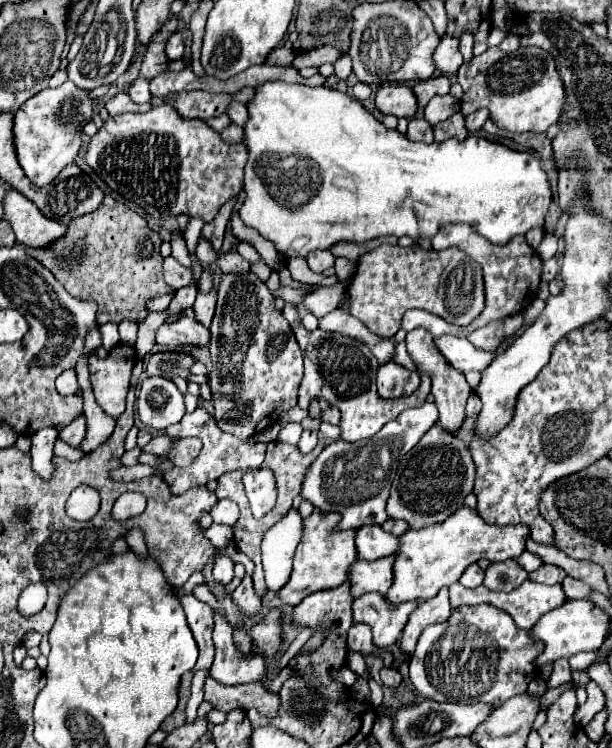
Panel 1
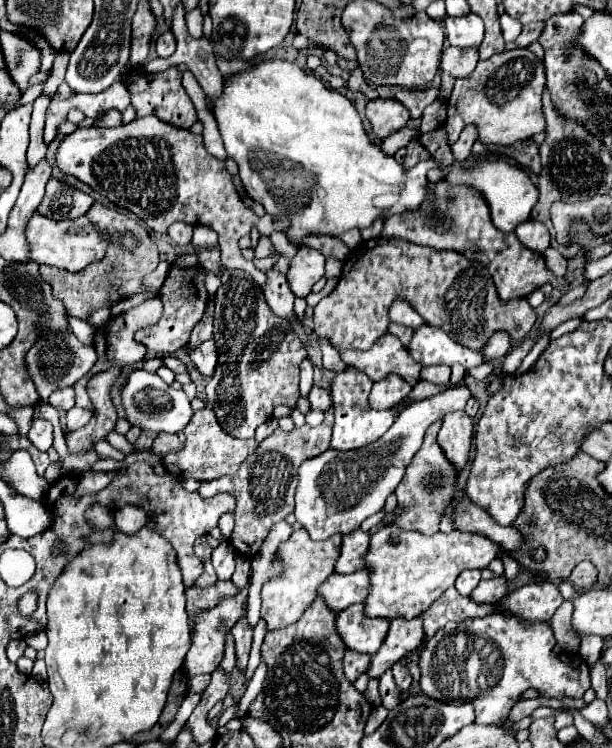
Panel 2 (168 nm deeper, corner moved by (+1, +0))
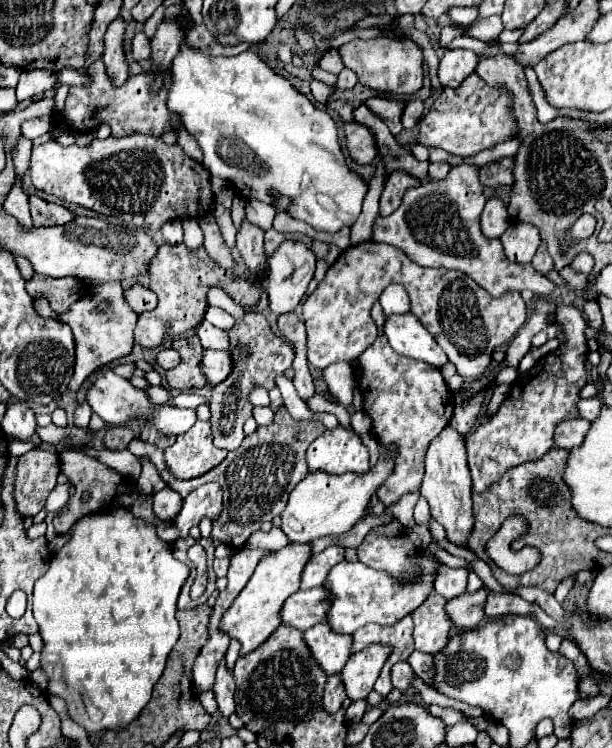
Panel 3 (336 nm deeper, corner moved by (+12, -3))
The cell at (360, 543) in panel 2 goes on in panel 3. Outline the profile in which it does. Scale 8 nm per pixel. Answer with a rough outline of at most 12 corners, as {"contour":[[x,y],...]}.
{"contour":[[328,546],[308,560],[302,590],[322,586],[344,560],[344,546]]}

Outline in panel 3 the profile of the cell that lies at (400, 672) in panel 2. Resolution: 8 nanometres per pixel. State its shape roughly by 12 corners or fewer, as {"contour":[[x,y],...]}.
{"contour":[[408,662],[392,666],[392,686],[410,688],[414,672]]}

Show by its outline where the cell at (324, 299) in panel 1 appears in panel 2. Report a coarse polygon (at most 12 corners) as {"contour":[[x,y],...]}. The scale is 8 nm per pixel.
{"contour":[[319,341],[323,367],[331,373],[341,373],[347,365],[339,353],[327,343]]}

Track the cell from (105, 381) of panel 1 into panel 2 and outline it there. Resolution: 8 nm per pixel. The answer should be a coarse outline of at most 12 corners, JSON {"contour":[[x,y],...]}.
{"contour":[[159,299],[119,313],[95,331],[97,363],[73,385],[79,407],[91,407],[85,387],[93,375],[143,361],[133,339],[157,323]]}

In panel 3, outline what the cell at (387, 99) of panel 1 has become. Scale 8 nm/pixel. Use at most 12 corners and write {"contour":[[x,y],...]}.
{"contour":[[352,120],[344,126],[354,160],[370,164],[378,156],[376,136]]}

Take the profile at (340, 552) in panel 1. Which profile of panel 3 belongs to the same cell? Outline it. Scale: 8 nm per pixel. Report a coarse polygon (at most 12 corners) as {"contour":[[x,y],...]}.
{"contour":[[310,544],[264,556],[220,628],[256,650],[300,590]]}

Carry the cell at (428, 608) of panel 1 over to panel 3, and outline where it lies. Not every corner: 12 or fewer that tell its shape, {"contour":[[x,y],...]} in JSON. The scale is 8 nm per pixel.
{"contour":[[388,644],[356,652],[340,672],[350,700],[366,698]]}

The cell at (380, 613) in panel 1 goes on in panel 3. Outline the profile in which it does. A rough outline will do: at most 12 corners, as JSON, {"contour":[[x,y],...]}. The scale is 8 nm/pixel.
{"contour":[[326,622],[306,630],[304,640],[328,676],[352,654],[352,634]]}

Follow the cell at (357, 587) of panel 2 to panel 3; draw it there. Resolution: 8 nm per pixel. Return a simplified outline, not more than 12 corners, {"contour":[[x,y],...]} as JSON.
{"contour":[[326,586],[298,590],[284,602],[282,622],[300,630],[324,622]]}

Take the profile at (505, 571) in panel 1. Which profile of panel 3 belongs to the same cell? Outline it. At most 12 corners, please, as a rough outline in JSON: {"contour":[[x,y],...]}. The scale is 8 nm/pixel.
{"contour":[[488,592],[448,600],[452,622],[470,630],[484,620]]}

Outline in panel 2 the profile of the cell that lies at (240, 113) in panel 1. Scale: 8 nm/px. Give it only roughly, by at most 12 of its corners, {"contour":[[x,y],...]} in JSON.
{"contour":[[183,5],[175,9],[177,53],[133,67],[143,73],[185,63],[209,97],[221,95],[223,77],[211,43],[187,33]]}

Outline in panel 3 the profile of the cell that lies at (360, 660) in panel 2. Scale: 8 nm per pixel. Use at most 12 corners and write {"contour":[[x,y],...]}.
{"contour":[[340,674],[328,676],[324,688],[326,712],[340,710],[346,688]]}

